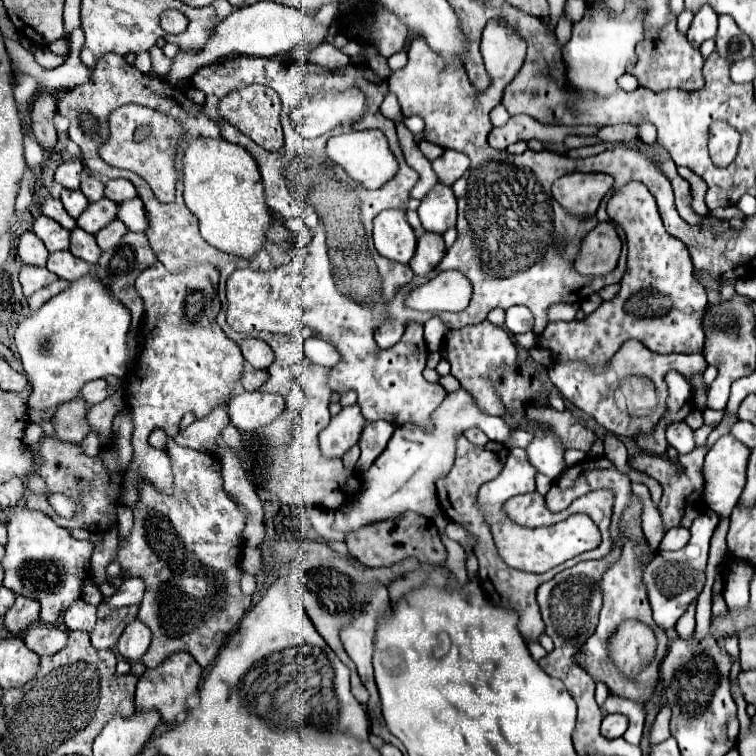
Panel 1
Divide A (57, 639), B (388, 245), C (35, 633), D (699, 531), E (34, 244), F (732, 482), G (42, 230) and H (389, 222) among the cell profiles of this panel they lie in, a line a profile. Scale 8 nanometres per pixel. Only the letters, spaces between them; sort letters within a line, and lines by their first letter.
A C
B H
D
E
F
G

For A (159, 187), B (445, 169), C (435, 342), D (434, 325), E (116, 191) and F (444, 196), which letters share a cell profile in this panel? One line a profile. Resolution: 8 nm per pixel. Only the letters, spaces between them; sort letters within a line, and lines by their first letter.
A
B
C D
E
F

